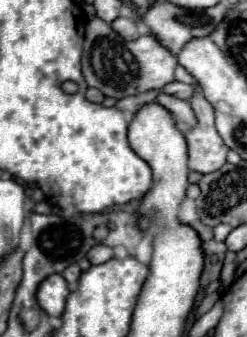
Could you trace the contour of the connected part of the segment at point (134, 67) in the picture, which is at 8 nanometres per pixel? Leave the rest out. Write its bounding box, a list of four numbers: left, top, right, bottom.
[82,16,178,100]

